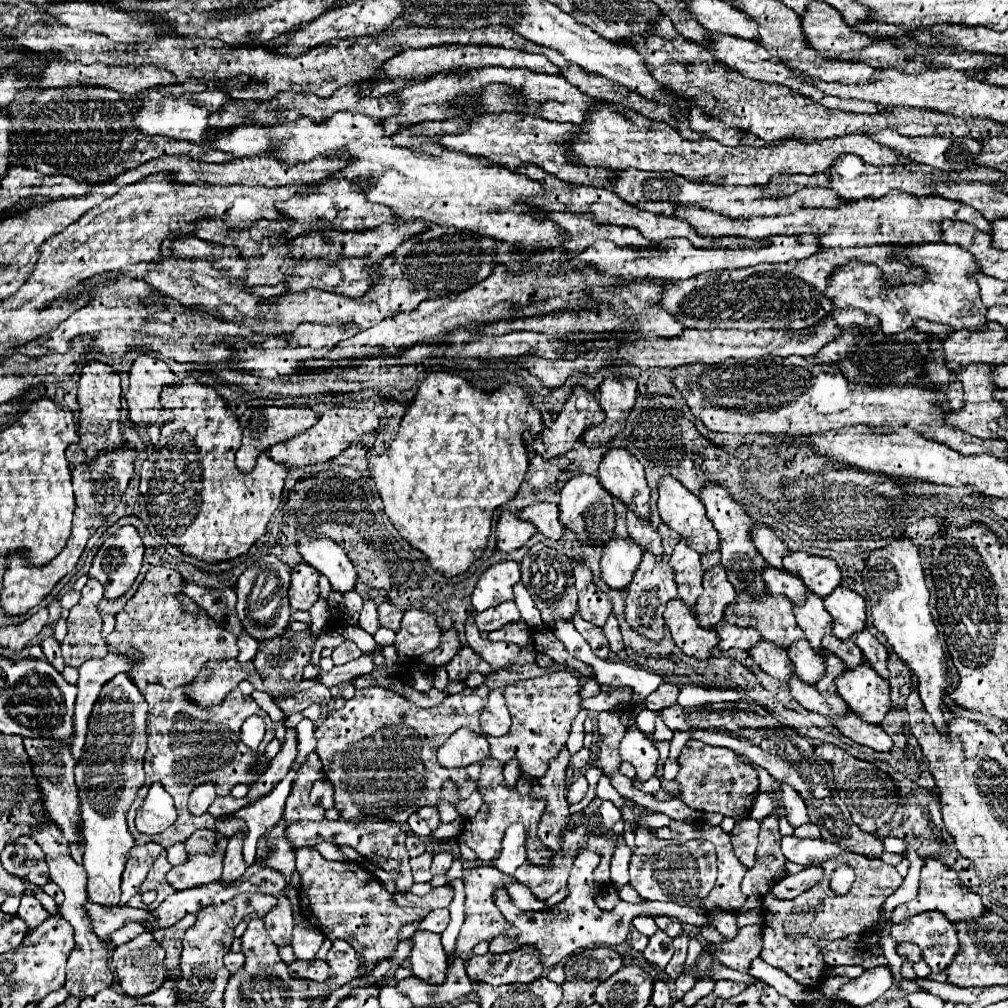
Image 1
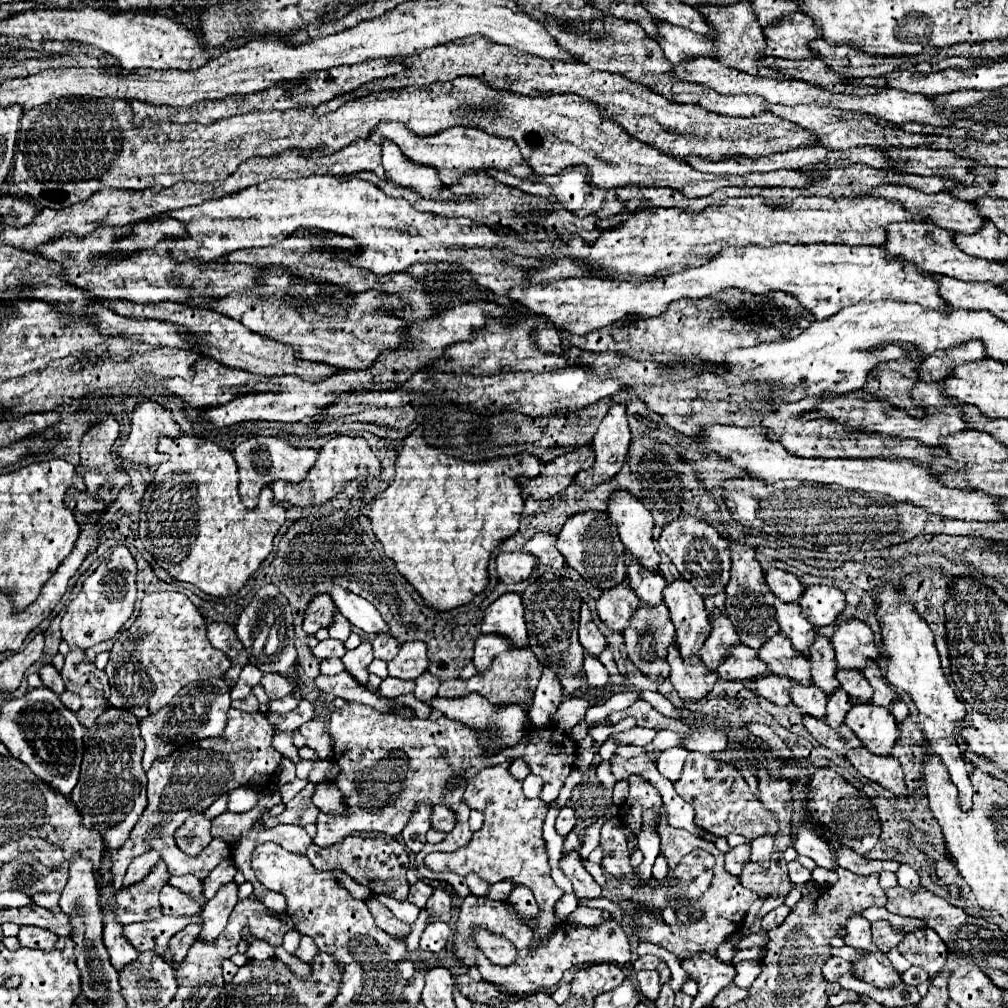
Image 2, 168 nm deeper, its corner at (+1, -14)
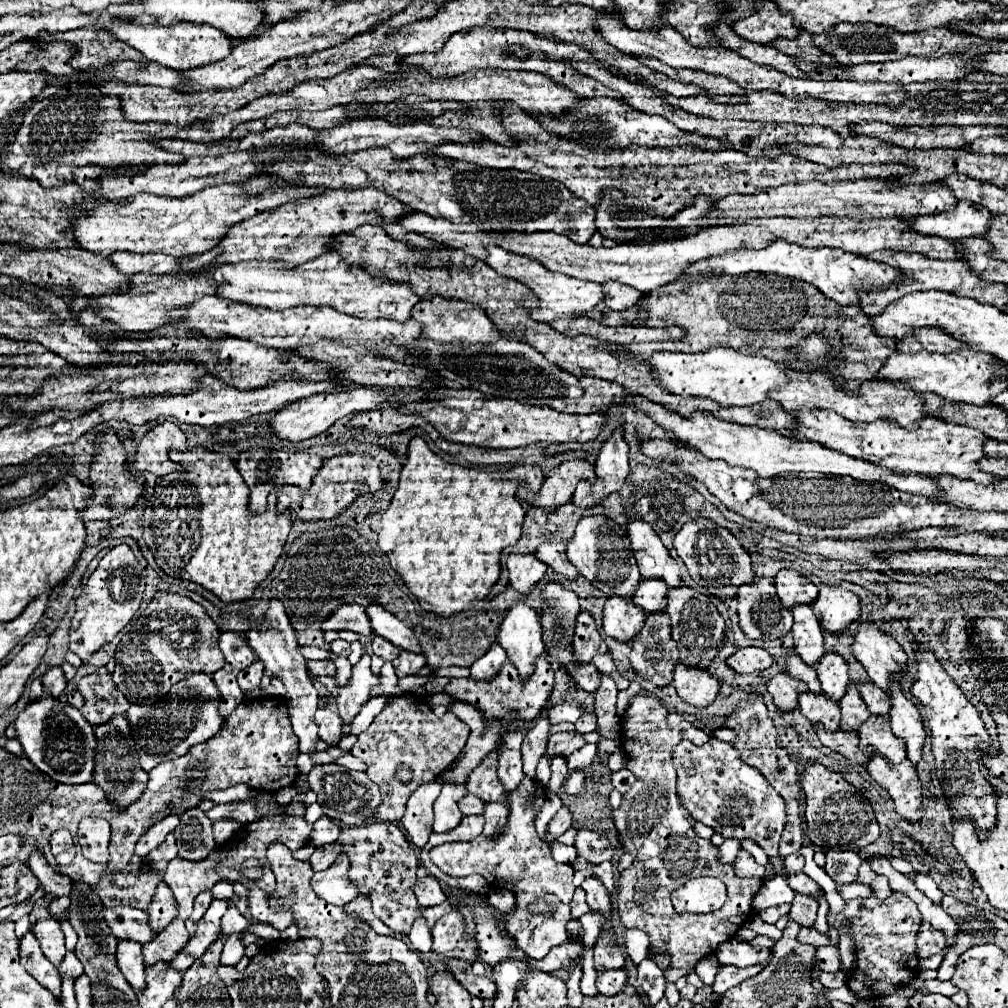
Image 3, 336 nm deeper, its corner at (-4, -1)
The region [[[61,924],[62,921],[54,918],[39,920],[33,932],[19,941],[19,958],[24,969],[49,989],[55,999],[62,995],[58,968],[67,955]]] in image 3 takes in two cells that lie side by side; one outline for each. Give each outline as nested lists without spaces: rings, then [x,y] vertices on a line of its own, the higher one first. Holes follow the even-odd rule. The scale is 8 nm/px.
[[[47,918],[37,921],[33,927],[33,935],[38,939],[44,956],[57,968],[67,955],[61,924],[60,920]]]
[[[33,932],[27,933],[19,941],[19,958],[24,969],[39,980],[40,985],[49,989],[55,999],[60,999],[62,986],[58,968],[48,962]]]

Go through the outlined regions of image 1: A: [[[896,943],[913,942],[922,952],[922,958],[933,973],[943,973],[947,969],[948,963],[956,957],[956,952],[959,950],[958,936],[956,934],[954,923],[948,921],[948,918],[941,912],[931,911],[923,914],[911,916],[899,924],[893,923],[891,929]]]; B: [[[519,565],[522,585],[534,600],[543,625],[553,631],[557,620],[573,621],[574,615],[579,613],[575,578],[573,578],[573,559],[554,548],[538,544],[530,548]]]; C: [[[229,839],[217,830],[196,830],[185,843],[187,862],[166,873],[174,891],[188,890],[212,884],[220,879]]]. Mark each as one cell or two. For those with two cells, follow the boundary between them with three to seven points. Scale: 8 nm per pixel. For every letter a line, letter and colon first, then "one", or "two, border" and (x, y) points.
A: one
B: one
C: one

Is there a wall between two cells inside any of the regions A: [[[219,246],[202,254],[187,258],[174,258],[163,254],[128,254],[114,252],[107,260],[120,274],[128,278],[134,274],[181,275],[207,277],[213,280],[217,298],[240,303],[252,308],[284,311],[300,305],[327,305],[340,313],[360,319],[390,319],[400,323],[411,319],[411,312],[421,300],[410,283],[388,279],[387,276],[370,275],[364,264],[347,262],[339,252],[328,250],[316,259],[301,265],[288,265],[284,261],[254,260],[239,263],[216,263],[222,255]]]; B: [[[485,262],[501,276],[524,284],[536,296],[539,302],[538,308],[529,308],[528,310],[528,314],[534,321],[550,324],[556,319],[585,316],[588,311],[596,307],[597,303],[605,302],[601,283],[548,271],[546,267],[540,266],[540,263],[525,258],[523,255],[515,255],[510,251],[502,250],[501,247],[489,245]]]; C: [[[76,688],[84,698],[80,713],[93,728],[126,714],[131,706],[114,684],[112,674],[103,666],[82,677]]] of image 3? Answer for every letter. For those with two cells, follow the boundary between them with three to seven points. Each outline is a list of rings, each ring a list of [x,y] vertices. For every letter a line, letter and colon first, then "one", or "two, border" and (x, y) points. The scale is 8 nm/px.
A: one
B: one
C: one

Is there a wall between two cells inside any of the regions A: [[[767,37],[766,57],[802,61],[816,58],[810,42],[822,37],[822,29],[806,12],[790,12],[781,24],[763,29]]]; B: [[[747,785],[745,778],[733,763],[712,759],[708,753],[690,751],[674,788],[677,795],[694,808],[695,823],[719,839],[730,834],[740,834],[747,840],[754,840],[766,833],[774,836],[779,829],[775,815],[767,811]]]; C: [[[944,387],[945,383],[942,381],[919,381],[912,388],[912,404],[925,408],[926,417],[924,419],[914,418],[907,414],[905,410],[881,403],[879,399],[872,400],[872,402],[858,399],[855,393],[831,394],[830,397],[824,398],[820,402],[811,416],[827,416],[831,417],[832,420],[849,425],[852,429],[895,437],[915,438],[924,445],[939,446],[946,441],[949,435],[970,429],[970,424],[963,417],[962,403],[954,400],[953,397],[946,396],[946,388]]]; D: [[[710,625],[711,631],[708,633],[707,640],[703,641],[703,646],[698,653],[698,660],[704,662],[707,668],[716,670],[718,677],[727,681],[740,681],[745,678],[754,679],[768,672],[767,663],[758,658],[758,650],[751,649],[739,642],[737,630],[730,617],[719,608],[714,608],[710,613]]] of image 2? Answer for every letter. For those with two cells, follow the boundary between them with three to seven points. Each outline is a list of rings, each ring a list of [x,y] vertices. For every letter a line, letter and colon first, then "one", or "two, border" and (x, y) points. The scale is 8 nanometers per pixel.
A: one
B: one
C: one
D: two, border (740, 643), (733, 643), (727, 649), (726, 655), (716, 669)

